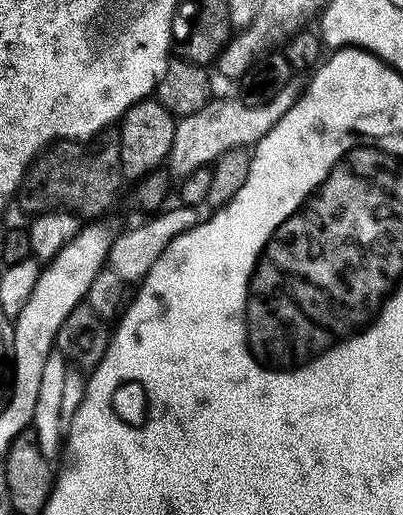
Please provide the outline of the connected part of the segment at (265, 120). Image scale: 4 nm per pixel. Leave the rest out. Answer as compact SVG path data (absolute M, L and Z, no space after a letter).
M292 80L269 100L260 106L250 106L239 101L238 97L231 98L216 97L207 106L201 108L191 115L180 117L176 124L176 135L173 136L172 150L169 157L169 165L176 176L191 174L197 168L214 164L223 153L230 149L241 149L243 147L254 147L269 131L293 108L293 104L299 99L305 89L304 83Z

